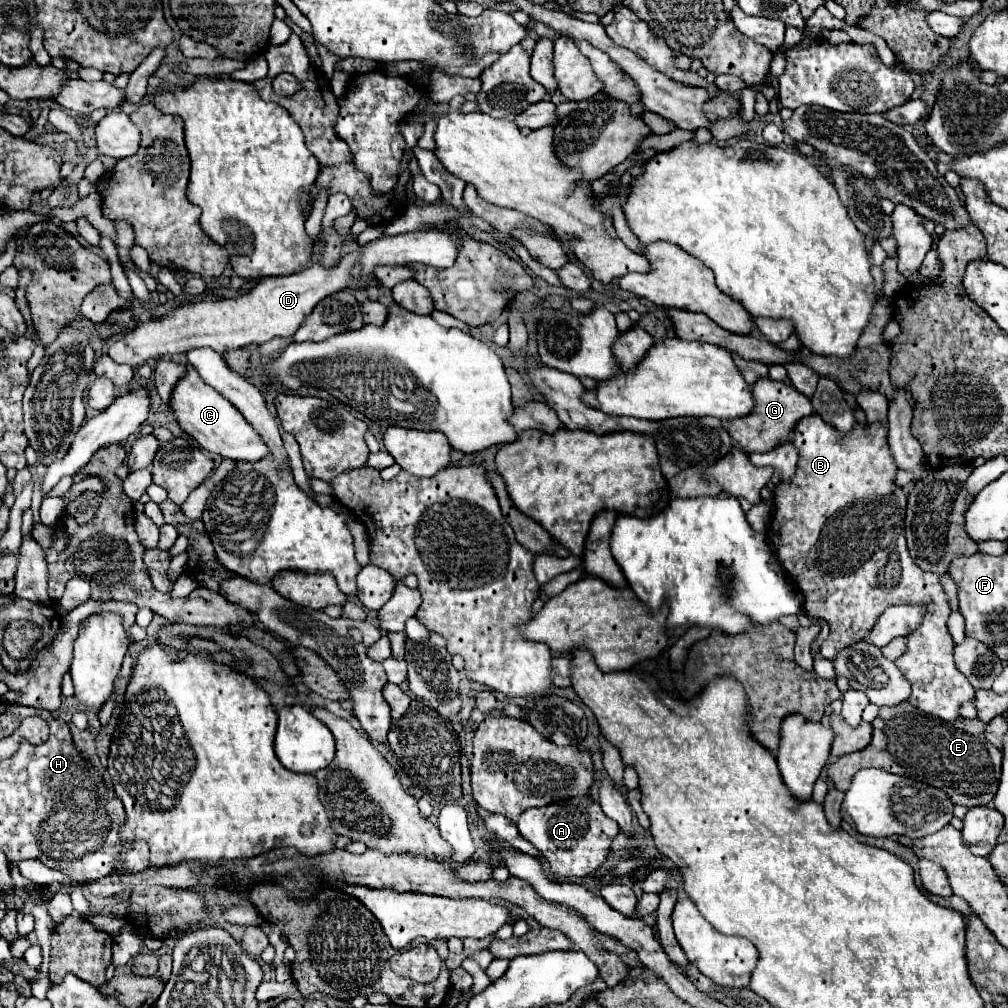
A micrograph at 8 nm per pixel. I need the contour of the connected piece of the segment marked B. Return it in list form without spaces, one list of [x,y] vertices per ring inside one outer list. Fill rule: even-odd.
[[[812,414],[812,418],[802,418],[792,434],[792,442],[800,454],[798,468],[792,476],[792,482],[782,482],[774,488],[776,510],[768,536],[776,548],[782,568],[790,578],[794,578],[796,586],[806,598],[804,612],[810,618],[826,620],[830,626],[830,634],[820,646],[820,654],[828,660],[836,658],[844,646],[860,642],[888,606],[924,604],[924,618],[920,626],[906,636],[906,652],[896,660],[896,666],[912,684],[912,694],[908,698],[910,704],[930,716],[954,722],[960,716],[960,704],[974,700],[974,688],[964,678],[964,674],[958,672],[952,658],[954,642],[946,626],[952,610],[940,584],[940,574],[920,570],[908,554],[904,538],[906,492],[894,484],[898,466],[892,458],[892,452],[888,450],[886,436],[888,432],[880,422],[866,426],[856,424],[852,434],[840,434],[840,430],[828,426],[828,422],[824,422],[818,414]]]

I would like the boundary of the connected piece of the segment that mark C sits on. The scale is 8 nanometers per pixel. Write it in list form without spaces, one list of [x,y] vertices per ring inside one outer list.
[[[188,366],[188,374],[176,382],[176,390],[172,392],[172,402],[168,402],[168,406],[182,432],[192,436],[204,450],[212,454],[220,454],[222,458],[236,462],[258,462],[268,454],[268,446],[264,444],[260,434],[222,394],[216,394],[216,390],[212,390],[200,378],[200,374],[192,370],[192,366]]]

